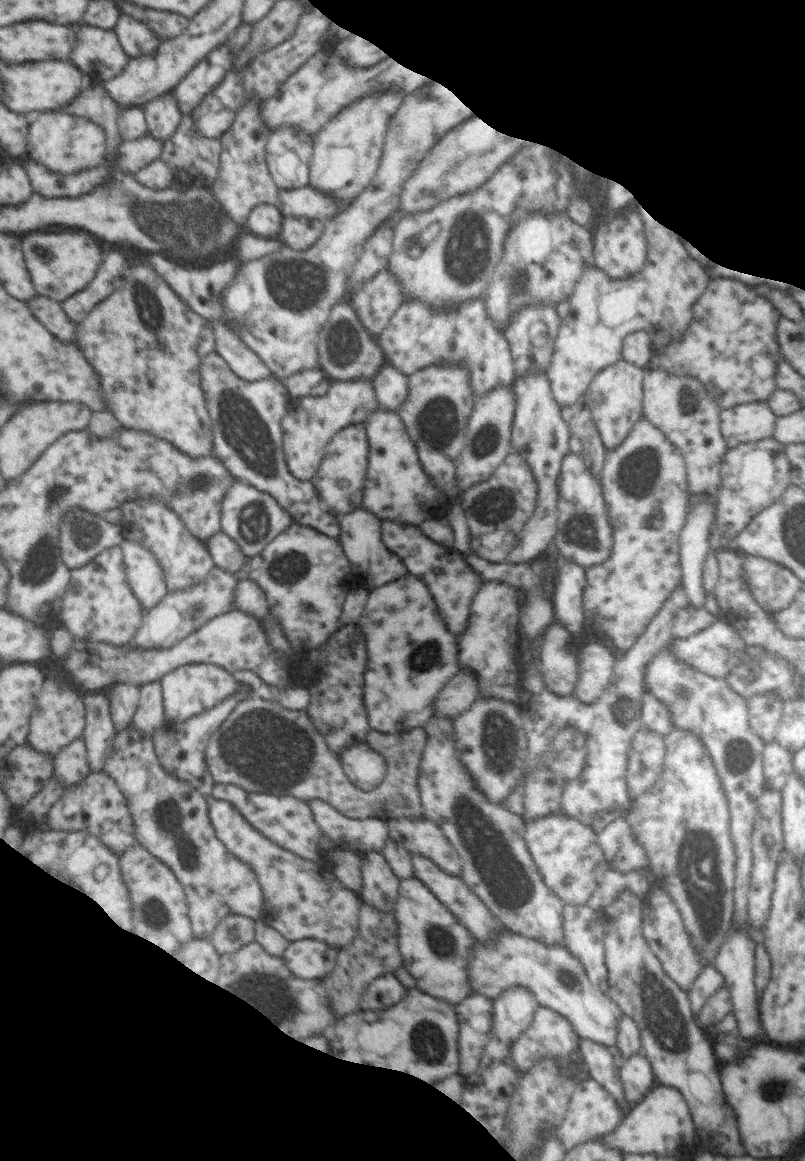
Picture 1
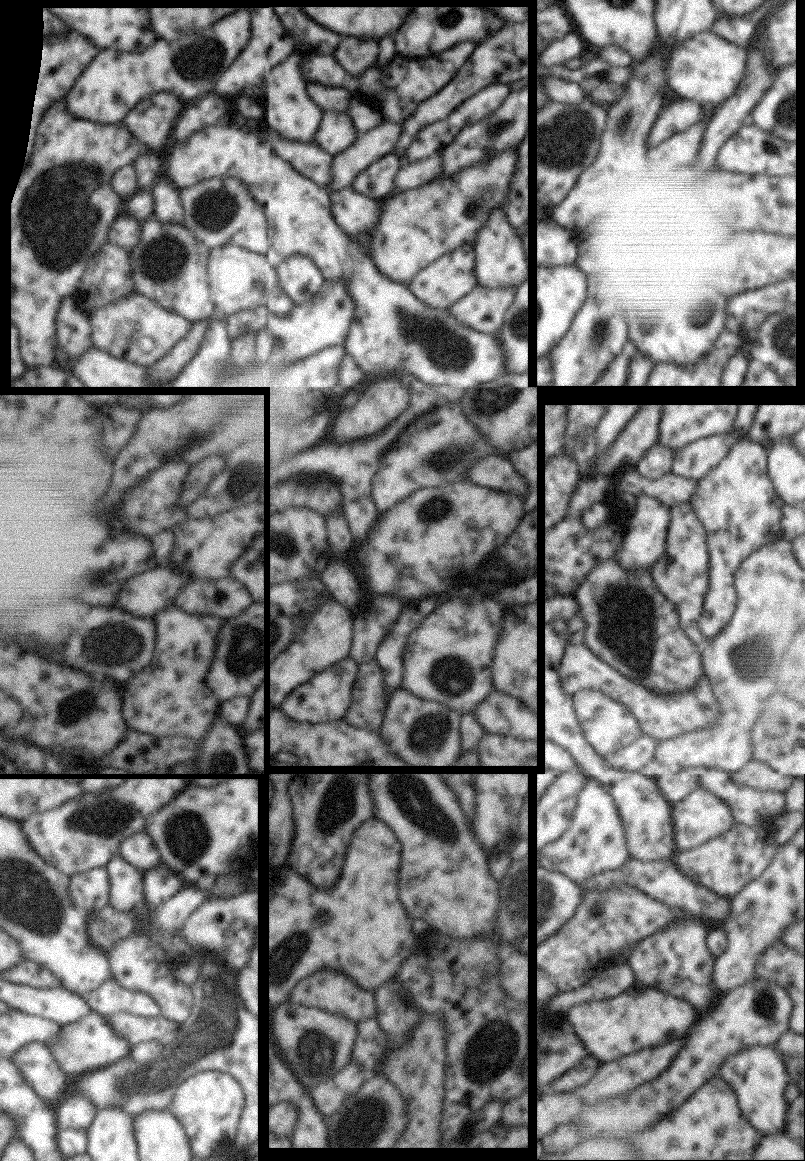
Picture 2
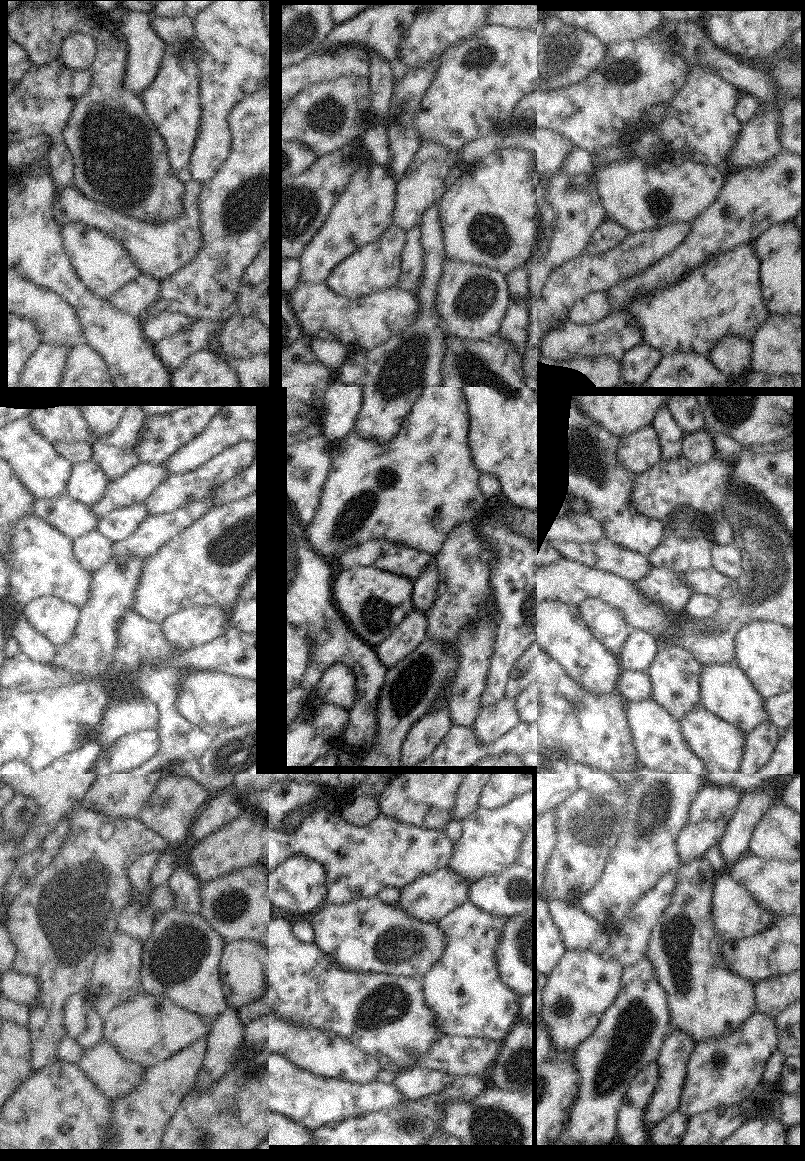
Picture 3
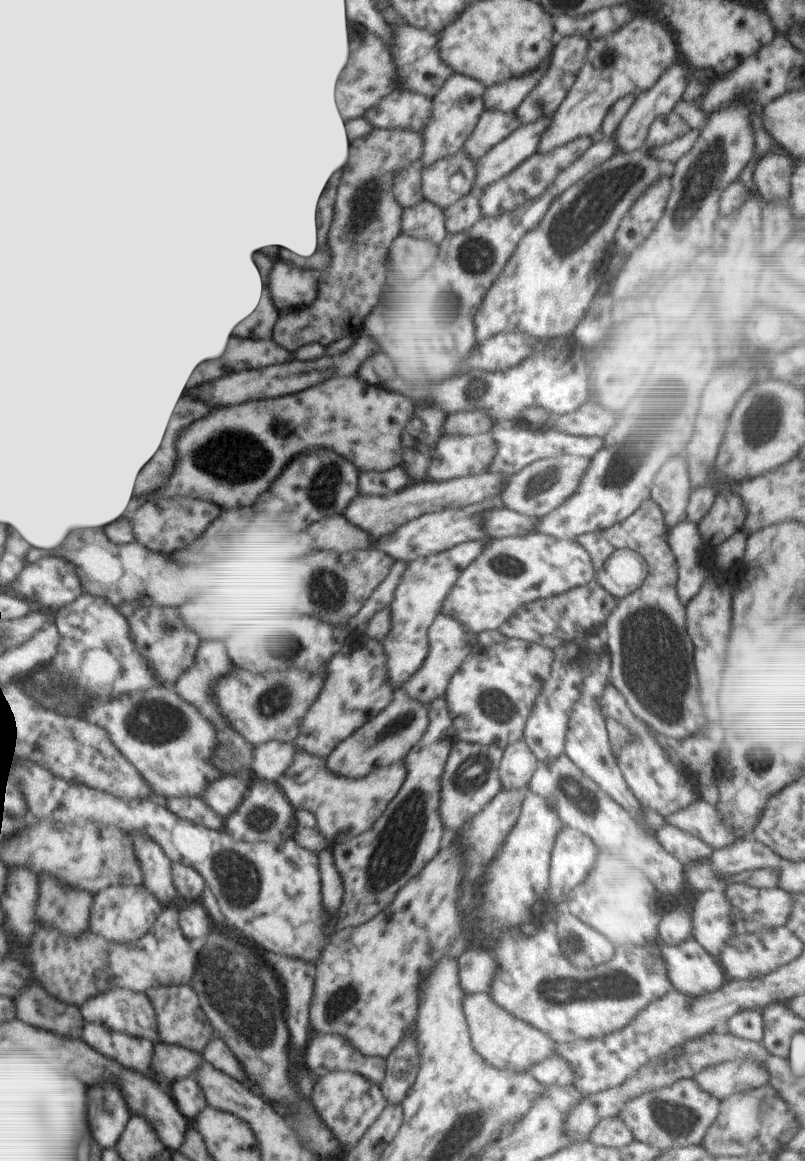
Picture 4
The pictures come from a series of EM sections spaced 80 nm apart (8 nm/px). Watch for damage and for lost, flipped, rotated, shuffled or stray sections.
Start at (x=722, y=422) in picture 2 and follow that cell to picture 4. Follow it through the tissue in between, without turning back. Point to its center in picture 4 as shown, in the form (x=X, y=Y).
(x=771, y=423)

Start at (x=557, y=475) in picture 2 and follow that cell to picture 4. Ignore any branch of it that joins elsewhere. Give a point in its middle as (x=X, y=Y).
(x=653, y=669)

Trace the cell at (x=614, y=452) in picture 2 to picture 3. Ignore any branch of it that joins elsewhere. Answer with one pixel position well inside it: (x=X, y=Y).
(x=673, y=1059)

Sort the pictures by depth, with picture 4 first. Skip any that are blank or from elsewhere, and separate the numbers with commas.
4, 1, 3, 2

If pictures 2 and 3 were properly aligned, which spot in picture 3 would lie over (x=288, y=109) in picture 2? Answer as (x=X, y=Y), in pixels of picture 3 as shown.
(x=35, y=458)

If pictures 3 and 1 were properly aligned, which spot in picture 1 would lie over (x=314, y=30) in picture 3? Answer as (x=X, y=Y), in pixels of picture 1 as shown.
(x=569, y=536)

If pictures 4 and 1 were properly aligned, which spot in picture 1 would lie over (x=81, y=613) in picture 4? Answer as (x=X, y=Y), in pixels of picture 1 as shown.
(x=585, y=254)

